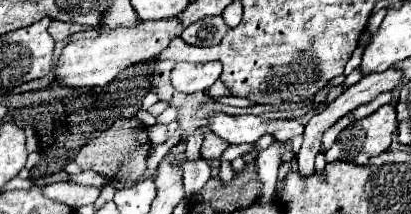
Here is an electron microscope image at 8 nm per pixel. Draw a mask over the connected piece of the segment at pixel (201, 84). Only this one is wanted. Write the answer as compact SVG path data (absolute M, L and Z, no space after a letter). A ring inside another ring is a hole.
M177 63L171 73L171 85L183 93L207 91L221 75L221 63Z

